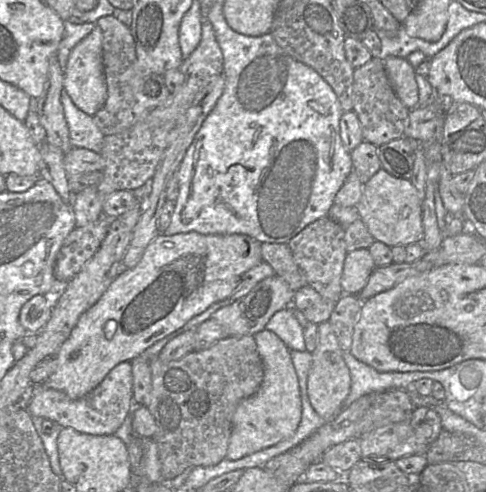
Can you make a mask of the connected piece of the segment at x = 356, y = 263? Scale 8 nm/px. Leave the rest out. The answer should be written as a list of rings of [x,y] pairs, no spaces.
[[[368,249],[348,252],[341,277],[343,292],[348,295],[358,295],[366,286],[375,267]]]

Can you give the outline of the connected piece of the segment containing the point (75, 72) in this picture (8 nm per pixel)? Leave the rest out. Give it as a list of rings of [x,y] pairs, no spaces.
[[[95,26],[92,32],[72,49],[64,70],[64,90],[76,107],[90,116],[93,116],[103,106],[107,98],[107,86],[103,71],[102,40],[102,30]]]

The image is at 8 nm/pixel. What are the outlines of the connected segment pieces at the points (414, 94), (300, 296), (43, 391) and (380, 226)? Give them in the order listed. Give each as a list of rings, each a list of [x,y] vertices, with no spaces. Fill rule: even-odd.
[[[393,56],[384,60],[384,68],[392,89],[403,105],[409,110],[416,108],[419,94],[414,68],[406,59]]]
[[[309,286],[294,292],[293,307],[298,309],[310,323],[321,324],[329,320],[335,303],[324,299]]]
[[[124,361],[112,368],[105,378],[89,393],[72,399],[64,392],[42,383],[35,385],[33,396],[26,409],[32,417],[42,417],[57,422],[62,428],[71,427],[91,435],[115,435],[133,405],[132,366]]]
[[[381,168],[363,185],[363,193],[356,207],[360,219],[375,241],[392,248],[423,242],[422,205],[423,202],[410,180],[395,178]]]

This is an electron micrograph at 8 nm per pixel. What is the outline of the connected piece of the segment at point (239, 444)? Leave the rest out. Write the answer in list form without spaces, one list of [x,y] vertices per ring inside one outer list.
[[[265,329],[253,337],[263,363],[264,377],[257,392],[242,400],[234,412],[226,453],[228,460],[238,460],[290,438],[302,416],[299,382],[290,349],[275,333]]]

